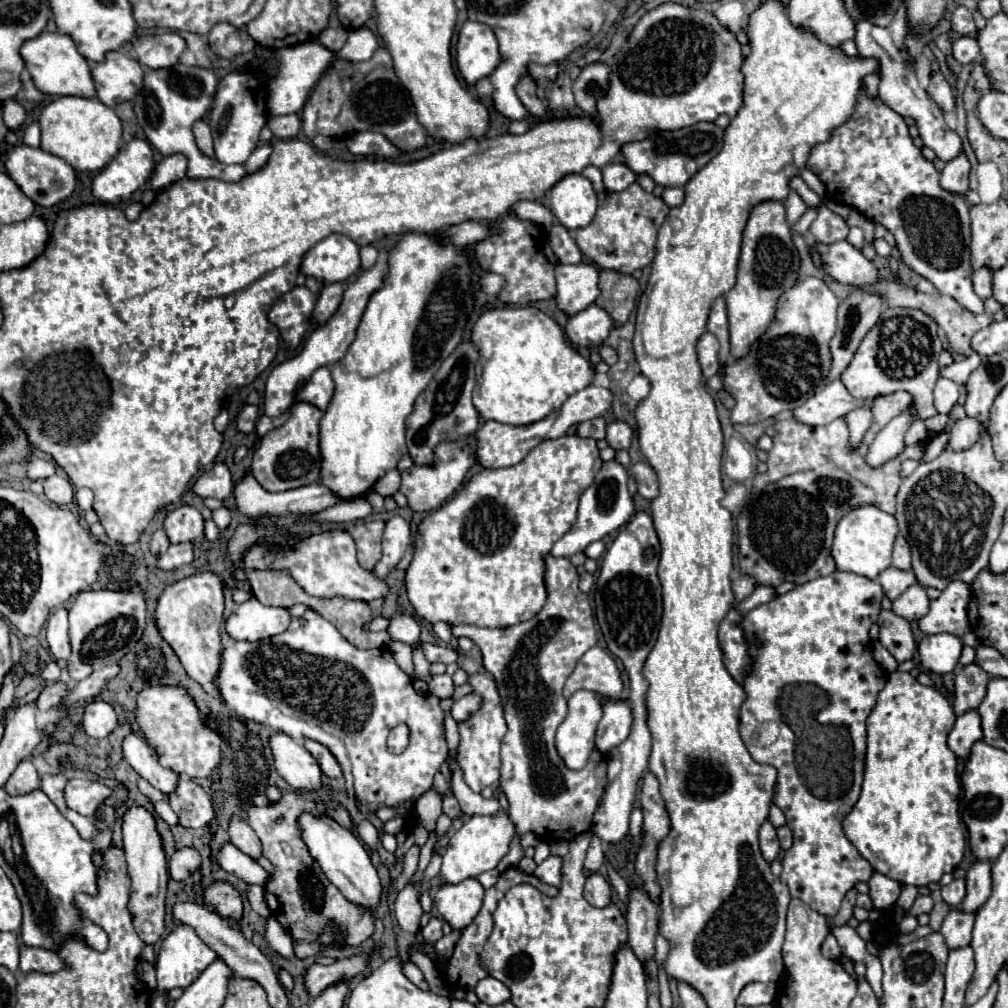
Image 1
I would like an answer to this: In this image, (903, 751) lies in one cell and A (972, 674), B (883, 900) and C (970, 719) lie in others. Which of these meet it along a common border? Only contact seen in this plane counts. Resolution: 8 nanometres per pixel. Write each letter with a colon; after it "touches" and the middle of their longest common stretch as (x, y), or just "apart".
A: touches (952, 709)
B: touches (889, 877)
C: touches (947, 740)

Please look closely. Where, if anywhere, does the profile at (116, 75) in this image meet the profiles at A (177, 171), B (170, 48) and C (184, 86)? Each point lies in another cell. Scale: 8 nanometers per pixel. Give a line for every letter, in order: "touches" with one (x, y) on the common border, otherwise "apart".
A: apart
B: touches (134, 59)
C: touches (140, 85)

